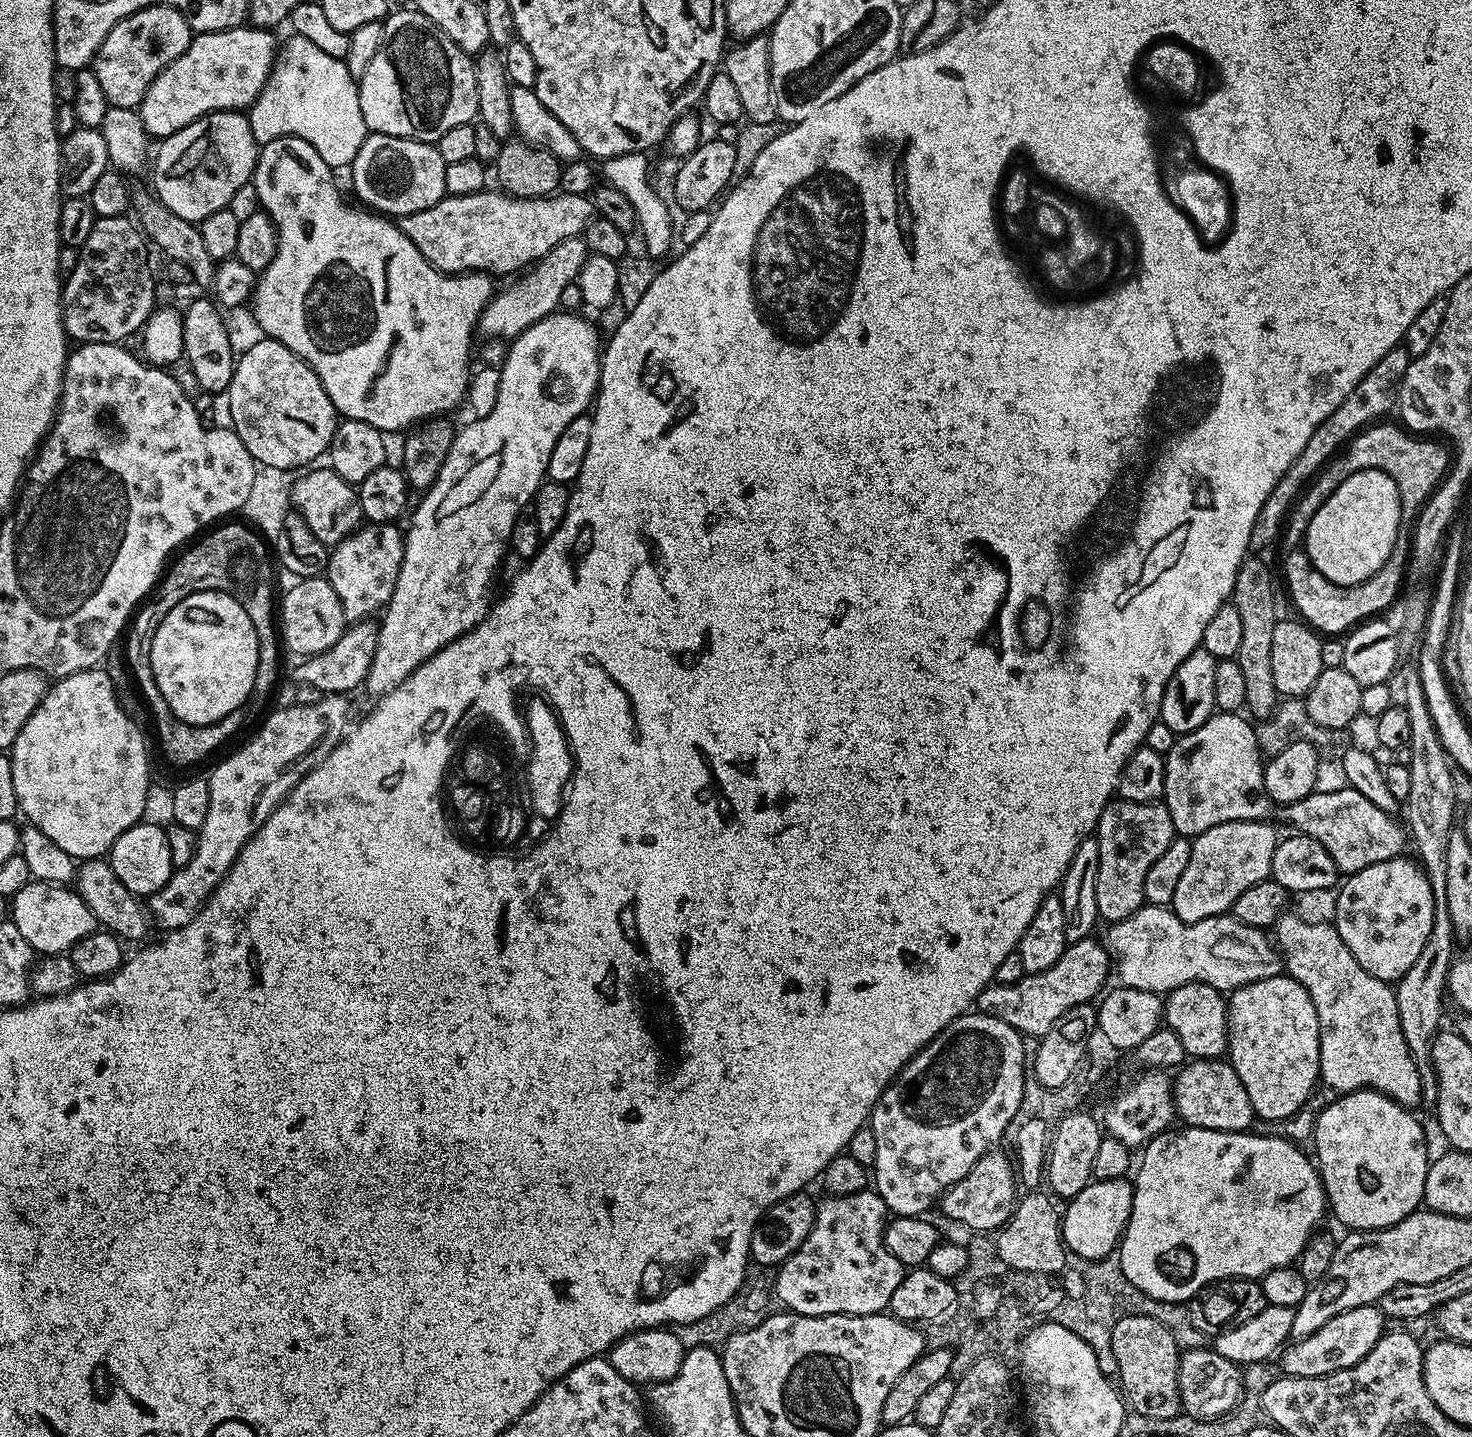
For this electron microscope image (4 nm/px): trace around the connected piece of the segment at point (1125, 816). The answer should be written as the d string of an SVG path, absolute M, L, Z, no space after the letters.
M1113 798L1096 823L1098 842L1098 917L1104 922L1125 920L1143 908L1146 874L1178 833L1163 802L1126 802Z

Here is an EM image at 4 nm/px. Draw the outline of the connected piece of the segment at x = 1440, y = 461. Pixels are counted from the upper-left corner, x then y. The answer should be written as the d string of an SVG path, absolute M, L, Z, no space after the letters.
M1376 422L1356 433L1348 441L1346 447L1339 454L1329 459L1326 467L1307 485L1312 496L1320 492L1320 496L1330 498L1332 484L1336 480L1341 483L1346 478L1358 474L1362 470L1382 470L1394 478L1394 486L1398 486L1400 499L1400 514L1404 518L1419 516L1425 502L1432 497L1439 487L1450 466L1450 452L1432 438L1421 438L1403 427L1395 428L1388 422Z

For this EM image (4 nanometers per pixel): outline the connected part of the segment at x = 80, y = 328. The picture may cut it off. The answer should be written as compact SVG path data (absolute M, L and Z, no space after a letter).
M127 215L96 219L90 238L79 248L78 266L63 281L64 330L80 344L127 341L127 336L143 329L157 307L156 280L148 265L149 245L143 231L128 219Z

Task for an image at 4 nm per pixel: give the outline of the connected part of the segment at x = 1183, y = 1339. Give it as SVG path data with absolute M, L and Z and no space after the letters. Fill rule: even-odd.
M1129 1283L1122 1284L1122 1286L1114 1284L1114 1290L1110 1288L1108 1294L1100 1298L1098 1306L1096 1304L1092 1306L1092 1314L1094 1314L1092 1322L1094 1324L1090 1324L1090 1334L1087 1334L1084 1340L1094 1350L1095 1356L1098 1358L1098 1368L1103 1372L1104 1376L1111 1377L1117 1373L1117 1359L1114 1355L1113 1346L1114 1327L1110 1327L1110 1324L1122 1312L1130 1312L1133 1316L1143 1316L1144 1313L1148 1312L1148 1317L1153 1317L1156 1321L1162 1322L1171 1331L1175 1344L1181 1350L1202 1348L1207 1345L1208 1337L1190 1322L1188 1309L1184 1304L1162 1302L1160 1299L1150 1298L1150 1294L1142 1294L1142 1290L1138 1290ZM1096 1308L1098 1308L1098 1312L1096 1312Z

